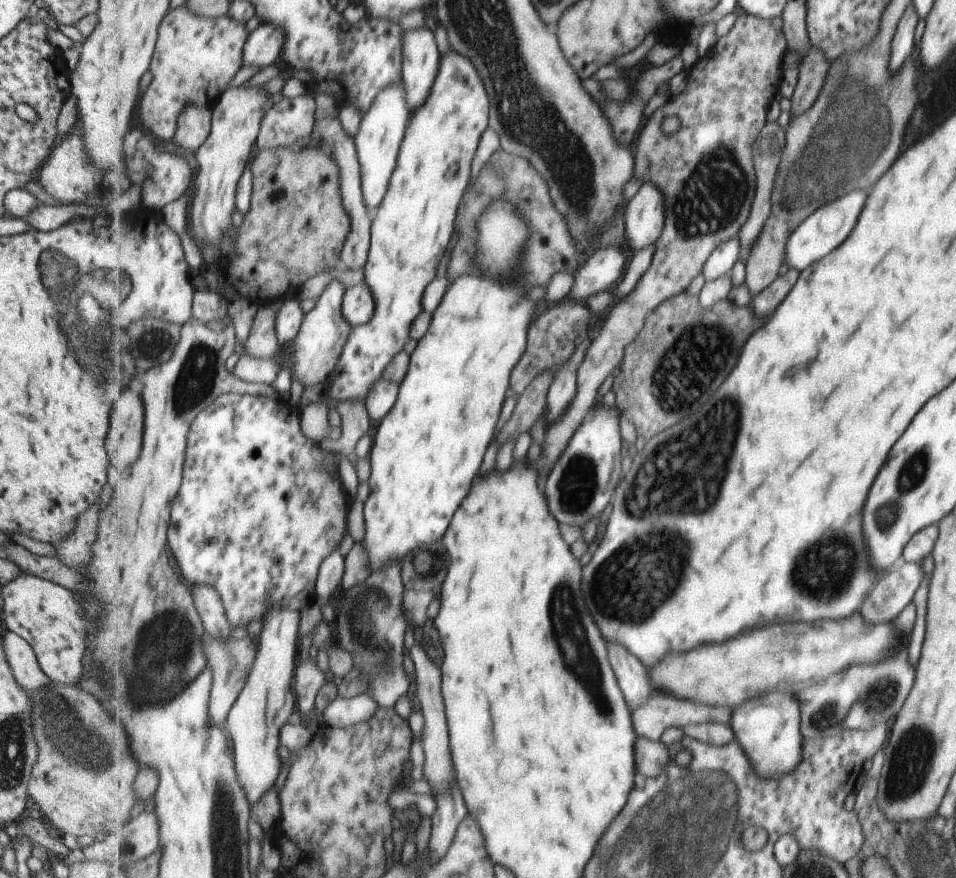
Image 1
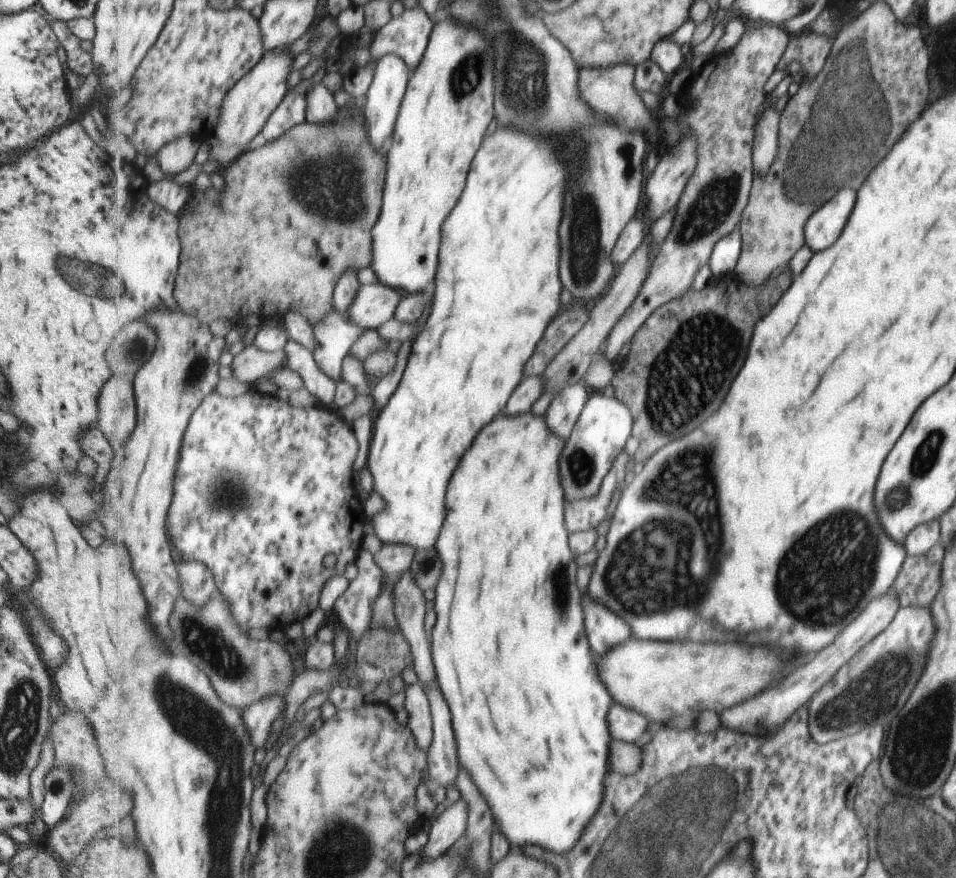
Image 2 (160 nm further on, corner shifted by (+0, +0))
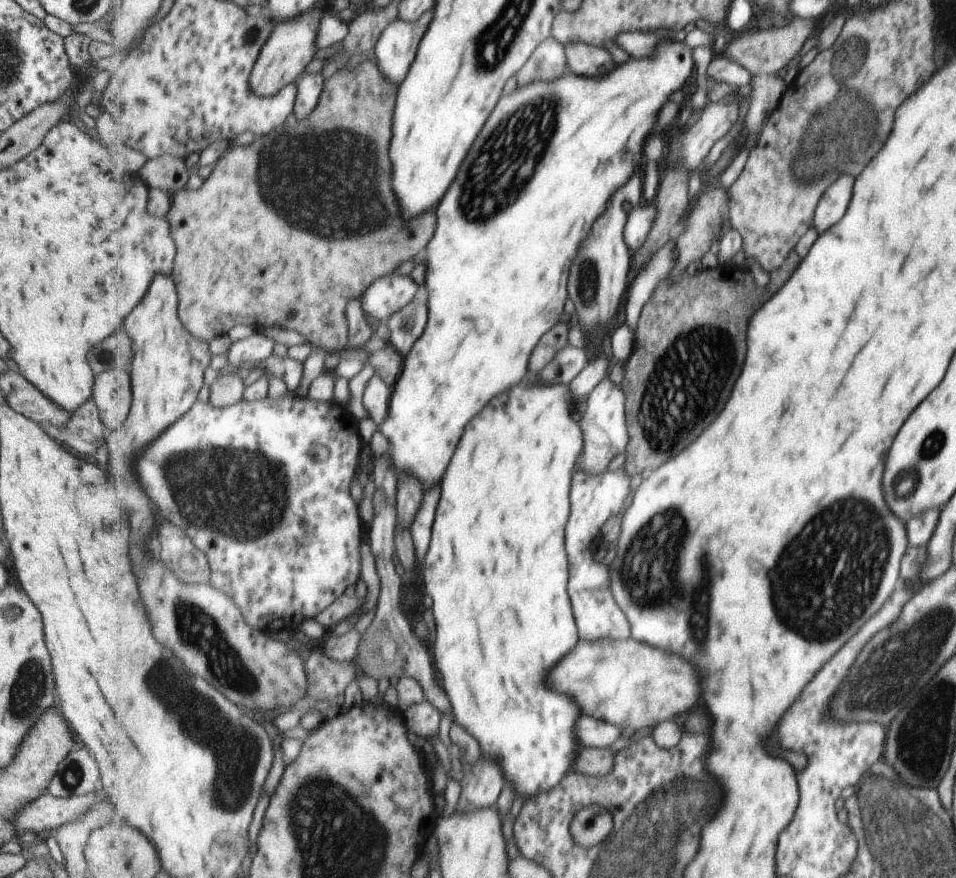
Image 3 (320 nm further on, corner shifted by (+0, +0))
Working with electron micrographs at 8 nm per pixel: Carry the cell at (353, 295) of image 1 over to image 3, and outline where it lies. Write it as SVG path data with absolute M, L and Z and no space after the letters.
M391 273L375 281L363 294L364 310L375 320L387 320L409 303L422 299L424 289L410 275Z

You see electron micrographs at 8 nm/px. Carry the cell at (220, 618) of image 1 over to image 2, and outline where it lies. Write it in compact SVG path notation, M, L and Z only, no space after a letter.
M179 560L178 566L182 597L193 602L195 606L205 606L219 593L213 572L203 562Z

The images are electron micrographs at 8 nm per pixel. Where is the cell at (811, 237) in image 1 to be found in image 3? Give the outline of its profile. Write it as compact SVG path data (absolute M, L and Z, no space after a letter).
M842 174L828 186L829 190L824 190L825 198L823 196L820 198L812 218L812 225L818 233L827 230L843 216L851 198L851 186L853 178L849 174Z

